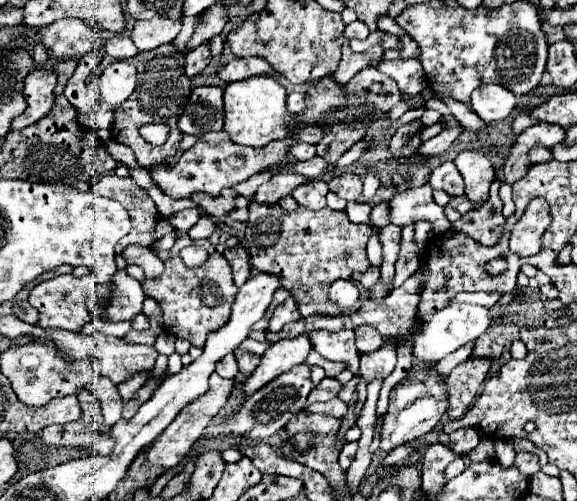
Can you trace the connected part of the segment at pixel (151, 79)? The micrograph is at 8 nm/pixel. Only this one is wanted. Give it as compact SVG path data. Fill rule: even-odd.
M167 43L163 47L157 47L153 51L147 53L137 53L137 57L129 59L135 67L137 67L137 89L135 93L115 111L115 119L111 125L111 135L115 141L127 145L133 149L137 161L143 167L153 167L153 165L167 165L169 161L173 161L177 149L179 149L179 141L183 137L183 133L179 133L177 127L177 119L183 113L187 99L191 95L191 79L183 73L183 57L185 53L175 49L173 43ZM145 123L167 123L171 133L165 145L157 147L147 143L141 135L139 135L139 127Z

